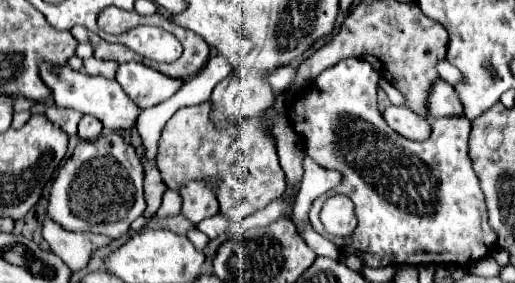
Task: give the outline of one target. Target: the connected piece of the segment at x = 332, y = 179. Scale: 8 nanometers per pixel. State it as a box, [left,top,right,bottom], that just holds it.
[292,157,340,233]

